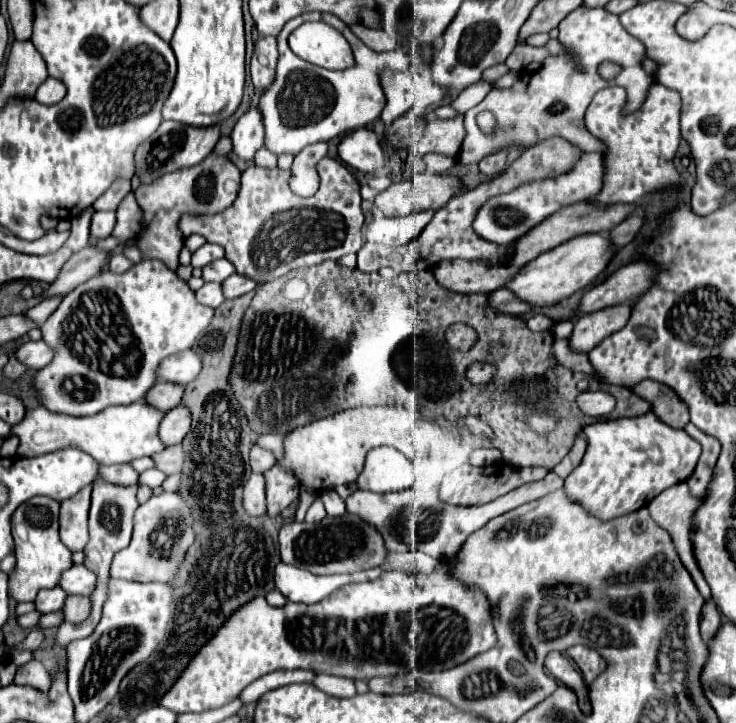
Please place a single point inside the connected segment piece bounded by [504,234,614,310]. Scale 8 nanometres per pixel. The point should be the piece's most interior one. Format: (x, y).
(554, 275)

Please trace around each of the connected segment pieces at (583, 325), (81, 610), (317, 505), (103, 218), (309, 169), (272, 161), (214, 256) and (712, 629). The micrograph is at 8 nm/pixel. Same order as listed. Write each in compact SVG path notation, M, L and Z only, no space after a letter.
M622 304L622 306L612 306L612 308L604 308L600 312L582 316L576 322L576 326L568 338L570 350L580 352L580 354L590 352L606 336L614 334L618 328L622 328L628 322L628 312L630 312L628 306Z
M68 596L68 600L64 602L64 622L72 622L78 624L84 618L88 618L90 614L90 598L84 596Z
M316 498L316 500L314 500L314 504L308 508L306 522L310 522L310 524L316 524L316 522L320 522L324 516L326 516L324 504L322 504L322 500L320 500L320 498Z
M94 212L92 216L92 226L90 226L90 236L96 239L104 239L112 234L116 226L116 212Z
M324 142L310 144L294 156L290 168L290 188L298 196L310 196L312 190L318 188L318 174L316 164L326 156L328 148Z
M260 148L260 152L256 152L254 162L260 166L276 166L276 156L272 156L272 152L268 152L268 148Z
M206 242L204 246L200 246L198 250L192 252L192 266L194 268L204 268L206 264L210 264L210 262L222 258L222 256L224 256L224 248L222 246Z
M708 600L702 608L702 618L700 618L700 632L702 632L704 642L712 640L718 628L720 628L720 612L718 612L714 600Z

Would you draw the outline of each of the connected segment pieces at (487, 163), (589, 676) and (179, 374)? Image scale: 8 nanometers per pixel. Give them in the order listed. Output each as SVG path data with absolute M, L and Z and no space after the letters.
M500 148L500 150L496 150L494 154L490 154L490 156L486 156L478 166L480 166L480 170L482 170L482 174L486 174L486 176L496 176L496 174L500 174L502 170L504 170L504 166L506 166L506 152L508 152L508 148Z
M572 646L566 650L566 654L578 664L578 668L582 670L582 674L586 676L586 684L594 682L596 676L600 672L604 672L604 668L608 666L606 660L594 650L594 648L588 648L588 646Z
M184 350L160 362L160 368L156 370L156 382L188 384L198 376L200 368L202 368L200 358L192 350Z

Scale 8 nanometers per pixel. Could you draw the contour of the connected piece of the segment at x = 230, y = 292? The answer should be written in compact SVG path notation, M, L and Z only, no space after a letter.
M232 274L232 276L228 276L228 280L222 282L222 288L224 288L224 298L238 298L246 292L252 292L256 288L256 282L248 276Z

